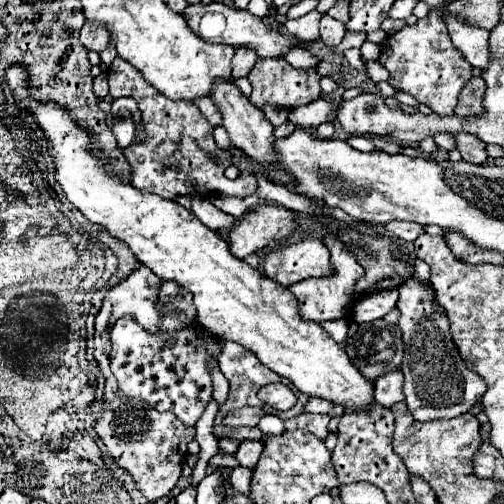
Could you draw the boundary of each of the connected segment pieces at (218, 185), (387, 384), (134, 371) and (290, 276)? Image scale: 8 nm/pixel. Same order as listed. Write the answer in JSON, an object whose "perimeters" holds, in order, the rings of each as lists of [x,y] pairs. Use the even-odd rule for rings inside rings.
{"perimeters":[[[[115,59],[109,67],[109,95],[111,97],[133,97],[139,105],[139,111],[143,115],[143,127],[145,127],[145,137],[143,141],[133,139],[131,147],[125,149],[125,157],[131,163],[131,183],[137,189],[147,189],[151,193],[157,193],[165,199],[175,199],[177,195],[201,195],[201,197],[209,197],[209,187],[213,193],[219,195],[227,195],[227,197],[249,197],[257,193],[257,181],[251,175],[243,175],[237,181],[229,181],[223,171],[225,171],[225,153],[215,145],[213,141],[213,127],[209,125],[209,121],[201,115],[199,107],[189,103],[189,101],[173,101],[167,99],[165,95],[157,93],[157,89],[153,89],[147,81],[143,81],[141,73],[137,73],[137,69],[133,65],[129,65],[123,59]],[[211,155],[221,155],[223,163],[217,165]]],[[[391,371],[375,379],[375,401],[383,407],[391,407],[403,401],[403,373]]],[[[175,281],[161,283],[161,297],[157,297],[161,329],[157,333],[141,329],[133,317],[121,317],[111,325],[111,373],[115,375],[125,397],[143,401],[157,411],[171,411],[185,425],[195,427],[211,401],[213,383],[209,363],[217,363],[223,341],[199,325],[193,325],[193,329],[179,329],[181,317],[177,317],[177,313],[169,315],[169,305],[173,305],[173,297],[177,297],[179,289],[181,287],[177,287]]],[[[317,239],[277,245],[265,259],[265,275],[275,283],[289,287],[301,279],[325,277],[331,273],[329,251]]]]}

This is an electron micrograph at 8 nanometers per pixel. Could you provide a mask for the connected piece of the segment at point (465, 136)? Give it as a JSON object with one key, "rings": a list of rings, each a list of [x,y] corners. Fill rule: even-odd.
{"rings":[[[453,133],[453,137],[465,161],[483,163],[488,158],[485,143],[479,137],[473,137],[471,133]]]}

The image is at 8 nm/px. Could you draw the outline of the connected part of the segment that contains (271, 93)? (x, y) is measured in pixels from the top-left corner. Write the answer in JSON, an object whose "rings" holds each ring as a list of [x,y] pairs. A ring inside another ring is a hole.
{"rings":[[[267,57],[267,59],[257,59],[255,67],[249,73],[249,81],[253,85],[253,93],[249,101],[255,107],[265,107],[265,105],[277,105],[283,109],[297,109],[303,105],[309,105],[321,97],[321,87],[319,87],[319,73],[315,67],[309,69],[295,69],[291,67],[283,57]]]}

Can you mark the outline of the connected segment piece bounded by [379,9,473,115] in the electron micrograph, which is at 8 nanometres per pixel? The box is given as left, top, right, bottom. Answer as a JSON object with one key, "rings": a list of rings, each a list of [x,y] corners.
{"rings":[[[431,9],[425,19],[407,25],[389,35],[381,47],[379,63],[391,73],[391,85],[411,93],[419,103],[431,107],[437,115],[453,115],[463,85],[473,77],[473,67],[453,47],[445,17],[439,9]]]}

